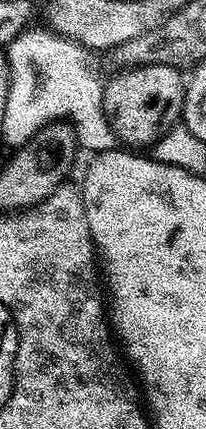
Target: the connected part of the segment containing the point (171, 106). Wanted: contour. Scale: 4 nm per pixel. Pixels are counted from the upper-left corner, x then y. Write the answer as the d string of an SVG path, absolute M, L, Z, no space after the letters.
M156 62L138 64L106 83L103 88L103 110L111 130L122 145L133 150L145 150L178 123L181 107L187 104L187 80L180 67L159 65Z

